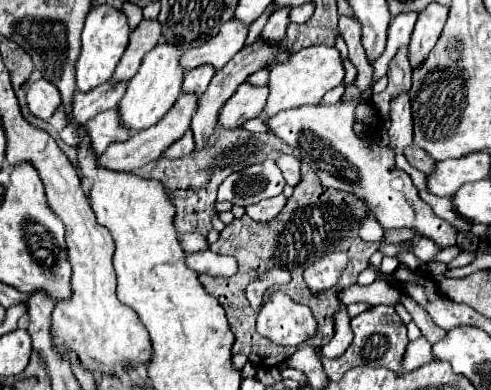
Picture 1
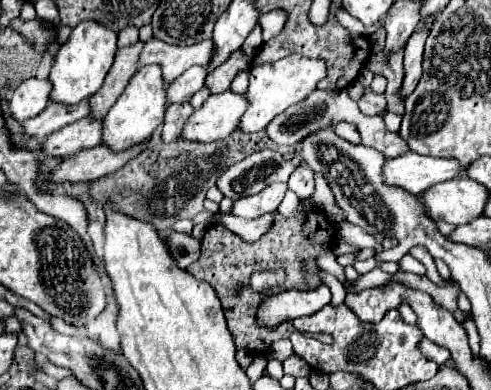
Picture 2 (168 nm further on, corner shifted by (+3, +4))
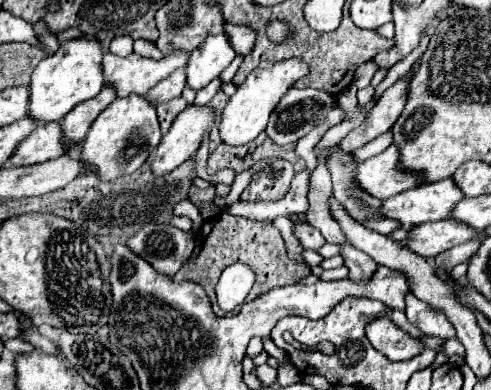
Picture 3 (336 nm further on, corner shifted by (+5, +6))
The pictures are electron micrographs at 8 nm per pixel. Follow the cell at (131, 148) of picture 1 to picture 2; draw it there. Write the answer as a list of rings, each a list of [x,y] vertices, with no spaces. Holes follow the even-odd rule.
[[[96,146],[82,150],[74,156],[64,158],[64,162],[52,172],[54,182],[80,182],[80,180],[98,180],[106,174],[120,170],[126,162],[136,158],[146,146],[134,146],[134,150],[106,150],[106,146]]]

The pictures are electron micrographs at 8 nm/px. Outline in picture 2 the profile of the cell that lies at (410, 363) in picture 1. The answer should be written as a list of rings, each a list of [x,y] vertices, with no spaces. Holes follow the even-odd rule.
[[[422,338],[422,342],[420,342],[420,350],[422,350],[422,354],[426,354],[432,362],[436,362],[438,366],[442,366],[442,364],[450,358],[450,352],[448,352],[446,348],[442,348],[442,346],[430,342],[428,338]]]

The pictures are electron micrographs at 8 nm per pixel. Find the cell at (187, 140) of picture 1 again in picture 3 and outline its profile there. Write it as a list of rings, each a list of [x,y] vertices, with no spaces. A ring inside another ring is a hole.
[[[180,96],[176,100],[170,100],[168,104],[156,104],[156,112],[158,112],[158,122],[162,126],[162,132],[168,130],[168,126],[172,124],[172,120],[186,108],[186,100]]]

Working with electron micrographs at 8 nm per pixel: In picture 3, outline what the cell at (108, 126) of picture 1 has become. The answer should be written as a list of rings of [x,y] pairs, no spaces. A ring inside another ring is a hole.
[[[40,124],[30,136],[26,136],[14,156],[10,156],[10,162],[14,166],[30,166],[40,164],[52,158],[58,158],[66,152],[62,148],[62,130],[58,124]]]

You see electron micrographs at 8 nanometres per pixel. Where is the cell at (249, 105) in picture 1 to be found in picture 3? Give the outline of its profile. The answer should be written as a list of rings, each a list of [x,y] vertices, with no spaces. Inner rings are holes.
[[[188,106],[184,112],[180,112],[174,118],[170,130],[162,134],[162,140],[154,150],[150,164],[152,172],[156,176],[164,176],[192,158],[202,142],[204,132],[210,132],[212,124],[214,112],[206,106]]]

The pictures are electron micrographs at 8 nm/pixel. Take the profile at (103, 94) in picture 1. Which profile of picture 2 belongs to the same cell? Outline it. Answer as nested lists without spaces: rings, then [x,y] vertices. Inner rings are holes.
[[[90,100],[78,102],[78,106],[54,106],[54,102],[50,102],[46,110],[42,110],[36,118],[22,122],[22,126],[30,136],[38,136],[38,140],[42,140],[44,136],[50,136],[62,126],[82,120],[84,116],[88,116],[88,112],[90,112]]]

